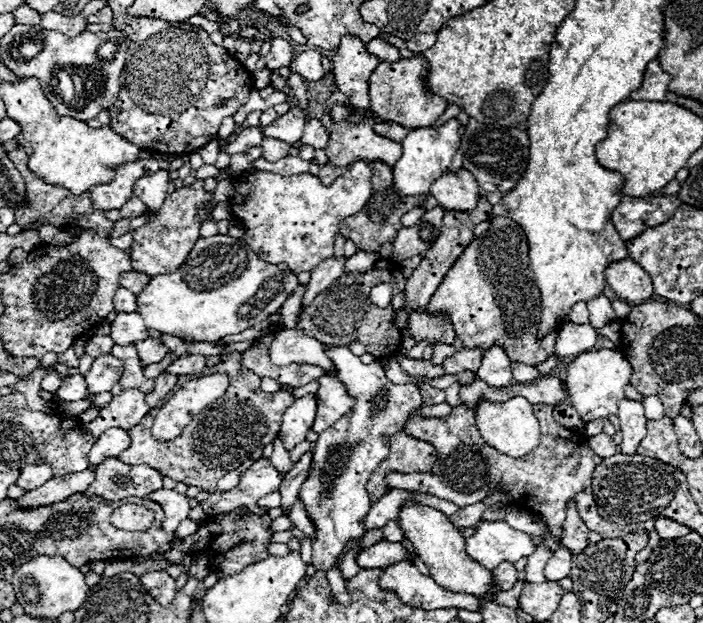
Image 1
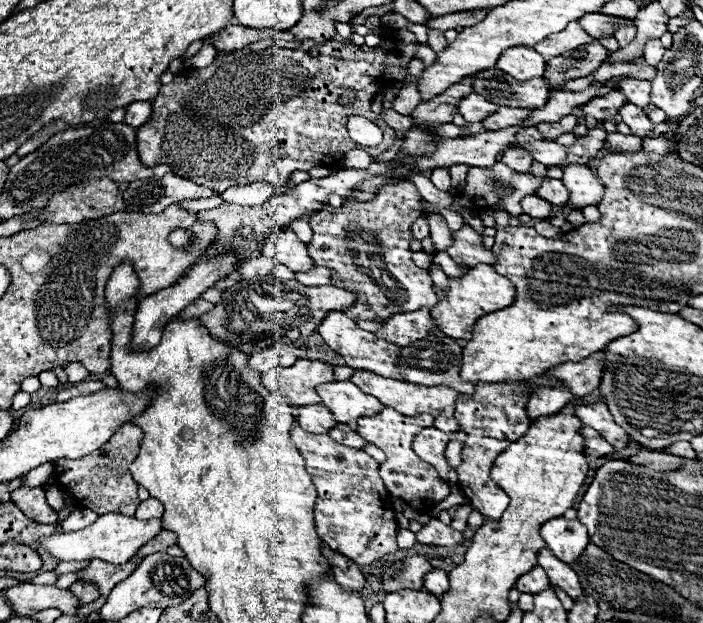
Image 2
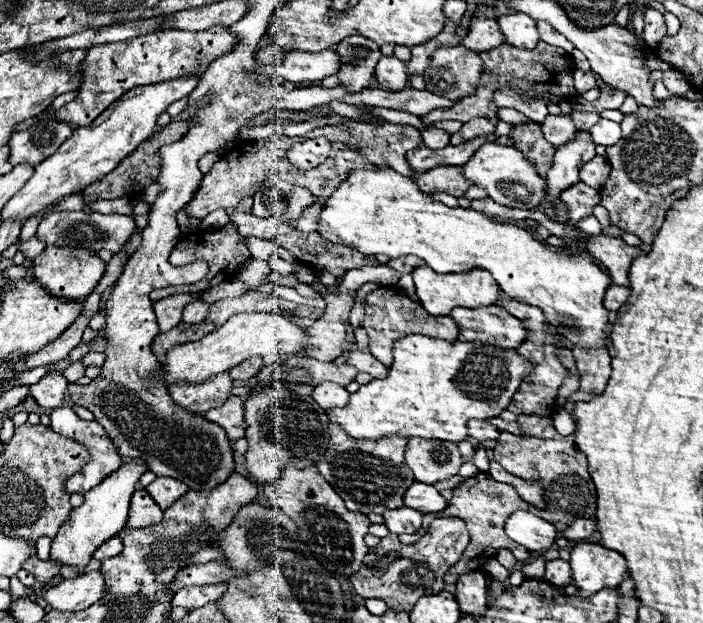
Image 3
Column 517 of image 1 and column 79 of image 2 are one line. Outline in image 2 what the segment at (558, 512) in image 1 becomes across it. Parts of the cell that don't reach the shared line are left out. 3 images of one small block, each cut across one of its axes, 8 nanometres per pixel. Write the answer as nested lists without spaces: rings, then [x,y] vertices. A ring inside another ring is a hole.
[[[124,424],[104,446],[94,450],[92,454],[78,460],[56,460],[56,478],[60,486],[72,490],[76,502],[82,508],[90,508],[98,514],[118,512],[122,516],[134,516],[140,500],[136,496],[138,484],[132,480],[128,466],[136,460],[140,452],[140,440],[144,432],[134,424]]]

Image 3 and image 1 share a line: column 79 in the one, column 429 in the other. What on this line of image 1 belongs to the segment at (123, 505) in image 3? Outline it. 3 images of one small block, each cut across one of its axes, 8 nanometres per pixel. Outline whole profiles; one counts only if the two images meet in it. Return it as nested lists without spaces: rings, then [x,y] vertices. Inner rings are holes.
[[[406,502],[400,510],[400,520],[398,520],[404,538],[412,542],[412,546],[416,548],[418,556],[422,558],[422,562],[430,568],[430,576],[446,590],[454,592],[454,594],[476,594],[486,596],[492,588],[492,574],[488,570],[484,570],[482,566],[476,566],[476,562],[472,562],[464,550],[466,538],[462,536],[462,532],[448,520],[448,516],[444,516],[440,510],[434,510],[430,506],[422,506],[416,502]]]

